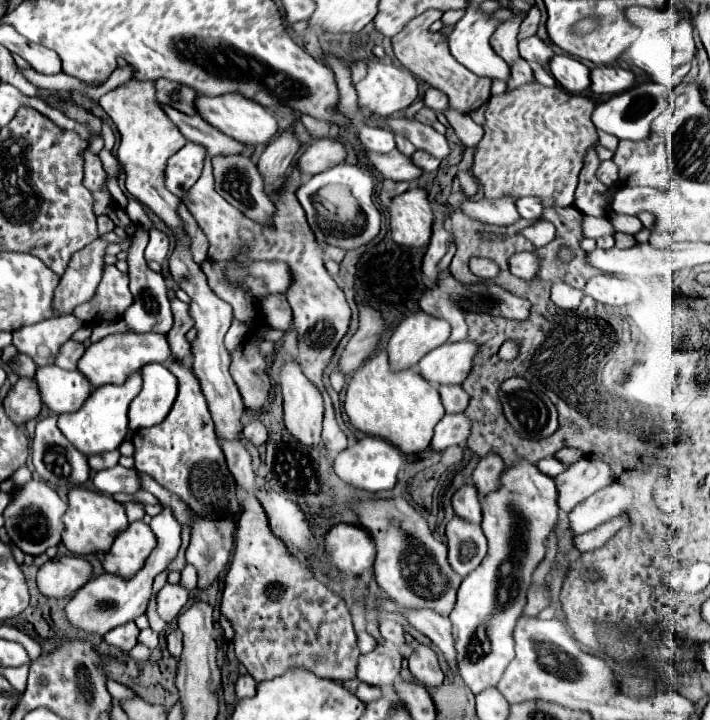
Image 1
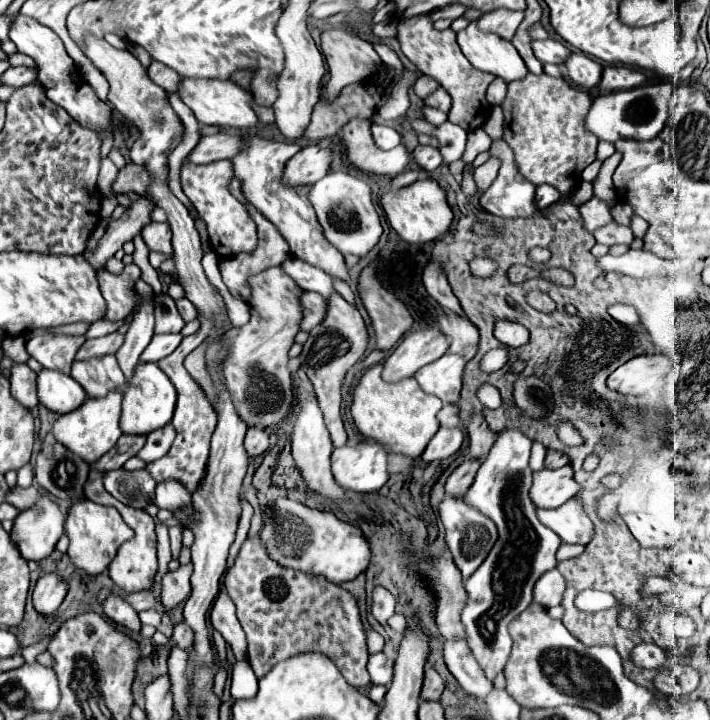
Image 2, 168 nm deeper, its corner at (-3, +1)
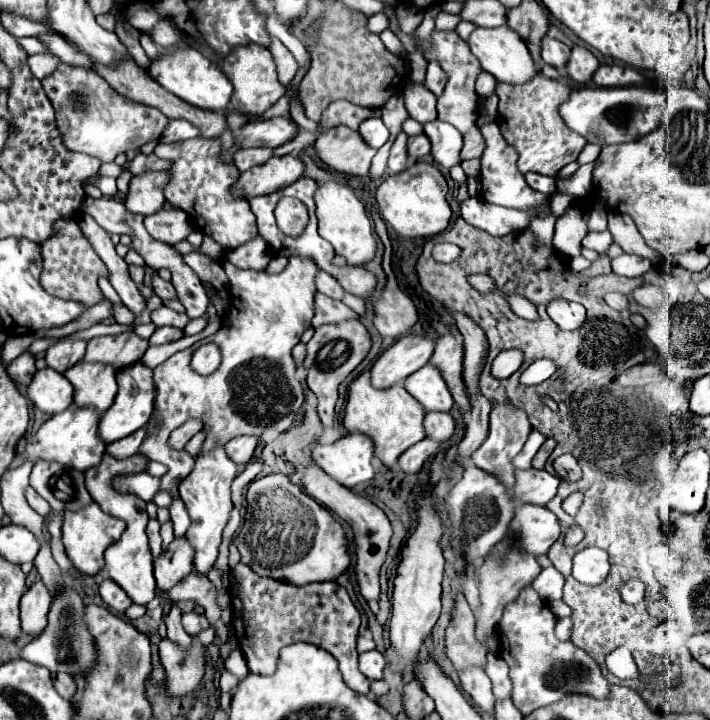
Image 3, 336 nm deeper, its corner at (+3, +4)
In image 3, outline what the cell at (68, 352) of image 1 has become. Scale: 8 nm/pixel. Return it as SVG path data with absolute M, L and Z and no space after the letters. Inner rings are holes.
M134 330L114 334L114 336L96 336L88 340L86 362L104 362L112 364L116 370L122 370L142 358L148 348L148 340L140 338Z

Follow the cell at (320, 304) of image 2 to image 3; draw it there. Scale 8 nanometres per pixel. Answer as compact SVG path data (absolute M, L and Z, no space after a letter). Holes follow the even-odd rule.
M316 294L314 298L314 318L312 318L312 328L320 328L322 324L330 324L330 322L340 322L340 320L348 320L348 318L358 318L358 314L348 308L344 302L328 298L324 294Z

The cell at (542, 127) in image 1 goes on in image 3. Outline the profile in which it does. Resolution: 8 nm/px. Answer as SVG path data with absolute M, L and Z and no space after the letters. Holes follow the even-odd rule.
M536 74L526 84L512 86L502 82L496 86L496 94L500 98L496 124L500 126L506 142L516 148L518 170L522 174L538 172L556 178L558 172L566 164L574 162L586 146L586 138L578 136L576 132L570 132L570 128L562 124L562 116L558 116L558 104L562 104L562 100L570 96L570 92L572 90L564 80L552 80L542 74Z

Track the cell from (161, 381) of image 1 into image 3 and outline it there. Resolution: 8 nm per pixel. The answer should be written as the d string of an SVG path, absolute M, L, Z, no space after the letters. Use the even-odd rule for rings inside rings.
M136 362L132 366L126 366L118 372L116 376L118 380L118 394L114 404L104 412L102 420L100 420L100 436L102 440L116 442L124 436L134 434L136 430L140 430L142 426L148 424L150 414L152 414L152 406L154 406L154 396L156 396L156 388L154 388L154 380L152 380L152 370L148 366L144 366L142 362Z

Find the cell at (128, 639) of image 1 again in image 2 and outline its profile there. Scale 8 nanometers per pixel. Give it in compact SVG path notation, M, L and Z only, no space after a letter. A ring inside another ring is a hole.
M108 595L104 599L104 613L118 625L124 625L132 631L140 631L140 619L132 605L128 605L120 595Z

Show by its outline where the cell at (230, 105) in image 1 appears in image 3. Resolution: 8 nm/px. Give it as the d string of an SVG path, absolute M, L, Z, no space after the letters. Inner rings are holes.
M178 50L172 56L160 56L160 60L150 64L150 74L152 78L172 92L174 96L182 98L184 102L210 110L210 112L222 112L226 114L230 110L230 98L232 98L232 84L230 80L220 72L218 66L214 66L206 56L202 56L198 50Z

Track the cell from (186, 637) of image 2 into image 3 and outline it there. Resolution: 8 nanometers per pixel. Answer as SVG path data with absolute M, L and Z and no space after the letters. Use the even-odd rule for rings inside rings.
M190 612L190 614L182 614L182 626L184 626L184 630L190 636L196 636L202 630L208 628L208 620L206 620L206 616L200 616L196 612Z

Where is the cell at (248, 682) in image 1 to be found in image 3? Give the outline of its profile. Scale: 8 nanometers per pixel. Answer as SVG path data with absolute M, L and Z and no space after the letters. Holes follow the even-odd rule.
M234 648L232 652L230 652L230 656L224 660L224 668L230 672L230 674L234 674L236 678L244 678L250 670L246 668L246 660L244 660L244 656L242 656L242 652L238 650L238 648Z

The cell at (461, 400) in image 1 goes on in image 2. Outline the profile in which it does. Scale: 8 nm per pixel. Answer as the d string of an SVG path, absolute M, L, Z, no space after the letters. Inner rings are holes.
M444 405L438 415L436 415L440 427L458 427L460 425L460 417L458 417L458 407L456 405Z

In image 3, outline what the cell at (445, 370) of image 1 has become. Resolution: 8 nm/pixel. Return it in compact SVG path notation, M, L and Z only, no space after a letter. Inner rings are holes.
M426 364L426 368L420 368L418 372L414 372L414 376L410 376L410 380L404 382L404 388L428 412L432 412L432 410L448 412L452 408L452 404L454 404L452 394L448 390L442 374L432 364Z

